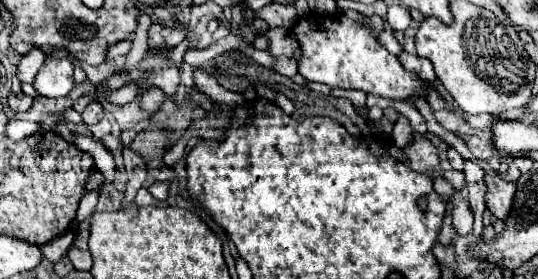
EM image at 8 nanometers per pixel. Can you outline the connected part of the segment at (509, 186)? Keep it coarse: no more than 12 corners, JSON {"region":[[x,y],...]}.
{"region":[[488,163],[486,205],[498,219],[512,211],[516,185],[506,183]]}

